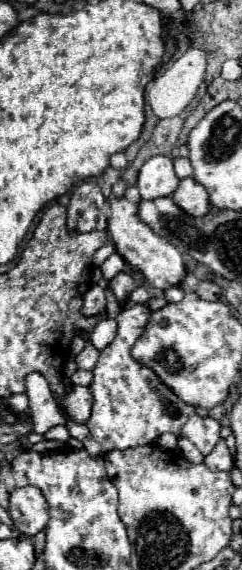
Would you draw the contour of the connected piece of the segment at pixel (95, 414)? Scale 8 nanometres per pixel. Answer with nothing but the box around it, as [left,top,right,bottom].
[86,303,220,455]

